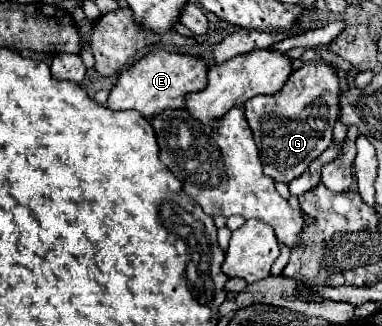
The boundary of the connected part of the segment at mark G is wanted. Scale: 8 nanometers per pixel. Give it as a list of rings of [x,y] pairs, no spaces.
[[[325,60],[307,62],[295,70],[273,96],[255,96],[243,110],[253,130],[263,172],[279,182],[299,178],[309,164],[333,142],[333,124],[339,118],[341,86],[337,68]]]

